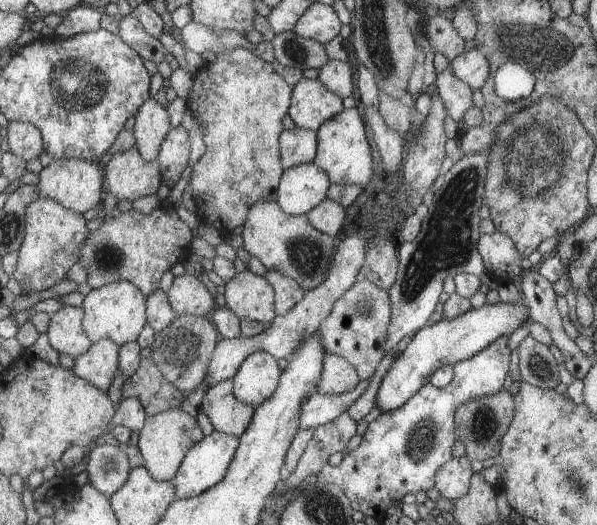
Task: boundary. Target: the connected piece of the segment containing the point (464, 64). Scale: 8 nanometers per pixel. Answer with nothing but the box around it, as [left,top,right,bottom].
[451,48,491,91]

